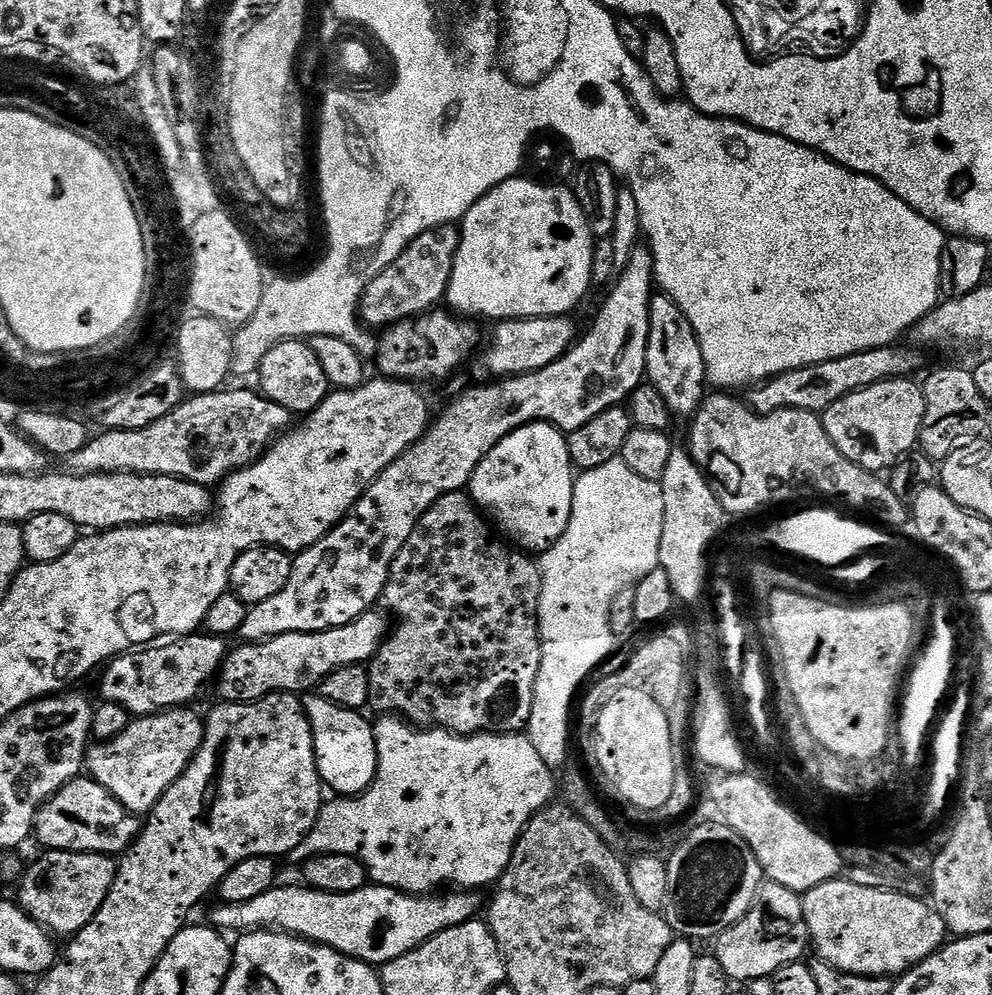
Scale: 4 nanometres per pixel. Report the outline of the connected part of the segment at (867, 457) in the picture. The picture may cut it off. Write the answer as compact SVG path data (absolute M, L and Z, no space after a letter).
M912 378L883 380L854 394L846 394L822 413L826 434L850 462L880 474L917 447L926 414L924 389Z

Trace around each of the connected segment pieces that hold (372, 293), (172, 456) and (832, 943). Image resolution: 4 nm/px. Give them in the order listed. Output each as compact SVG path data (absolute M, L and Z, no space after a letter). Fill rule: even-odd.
M455 223L434 226L430 230L418 234L418 238L414 238L414 242L410 242L410 246L406 246L406 250L402 250L402 254L398 254L398 258L394 262L390 262L390 266L386 266L386 270L382 270L382 274L378 274L378 278L374 278L366 286L364 296L360 299L359 319L369 329L380 330L389 324L396 324L400 320L410 320L433 311L439 305L436 303L439 300L441 303L448 295L448 283L452 277L454 258L458 254L459 245L460 229Z
M232 388L218 392L192 394L179 404L166 418L158 418L142 430L104 430L100 437L89 439L87 446L70 458L75 471L86 472L141 472L142 474L166 474L177 476L190 482L219 485L238 468L244 468L264 455L272 446L273 440L293 427L293 413L288 412L278 402L270 402L259 391L248 388Z
M837 878L822 882L822 886L814 886L814 890L803 893L802 899L810 944L820 955L817 957L850 974L899 978L940 951L950 936L946 922L927 899L908 896L899 890L868 889L846 878Z

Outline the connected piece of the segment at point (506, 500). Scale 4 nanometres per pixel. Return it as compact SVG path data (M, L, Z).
M537 422L516 428L506 438L502 438L502 442L498 442L498 446L494 446L494 450L490 450L490 454L486 454L486 458L482 458L474 470L467 491L481 509L489 508L492 511L491 519L497 525L500 523L525 553L542 554L558 538L562 538L570 522L573 483L574 465L570 458L567 435L554 424Z

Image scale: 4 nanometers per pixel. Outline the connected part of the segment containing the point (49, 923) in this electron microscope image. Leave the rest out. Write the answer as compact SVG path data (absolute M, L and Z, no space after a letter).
M53 852L43 853L32 865L23 869L19 877L20 897L18 903L25 914L38 922L53 937L71 938L81 932L102 910L102 902L114 886L117 861L97 852Z

